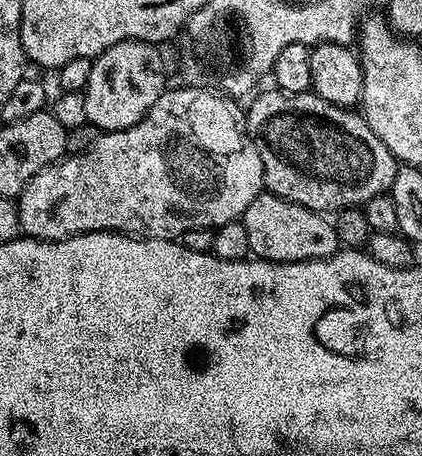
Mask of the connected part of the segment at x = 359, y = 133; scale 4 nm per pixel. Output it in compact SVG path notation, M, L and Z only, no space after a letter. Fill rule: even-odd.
M270 87L267 93L260 93L249 102L250 109L248 105L245 110L246 130L254 141L256 151L260 151L262 176L269 192L292 203L315 209L318 213L330 215L333 214L333 209L350 209L353 205L361 207L368 199L389 190L399 162L394 160L388 147L384 147L384 143L376 139L372 127L368 127L361 112L328 103L317 97L313 91L283 93L277 87Z

